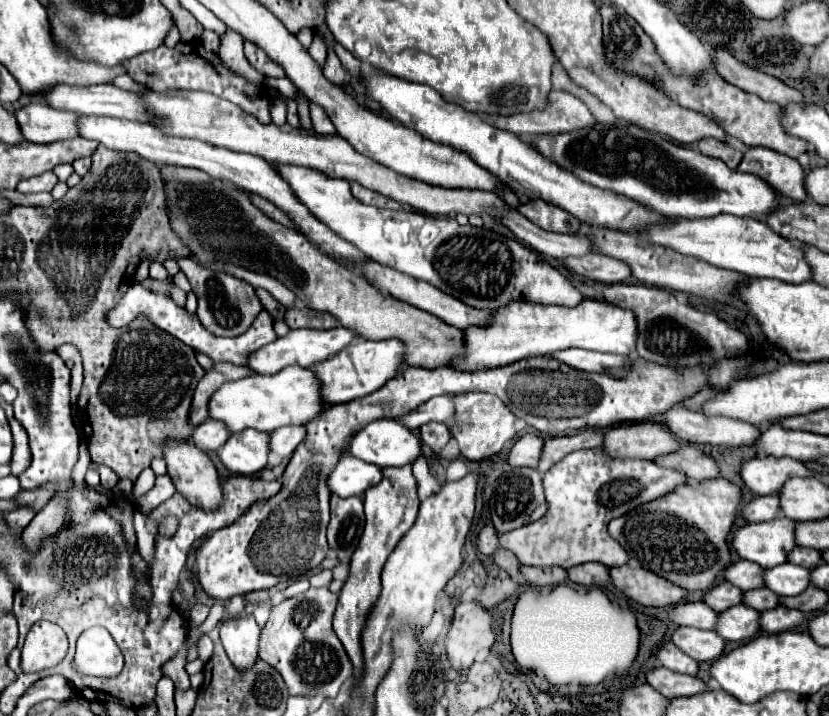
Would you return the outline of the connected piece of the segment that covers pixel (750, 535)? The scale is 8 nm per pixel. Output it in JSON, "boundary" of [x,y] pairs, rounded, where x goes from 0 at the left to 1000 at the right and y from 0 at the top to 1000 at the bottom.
{"boundary":[[[940,721],[928,729],[916,732],[901,732],[887,743],[884,765],[891,771],[896,782],[913,785],[920,793],[932,793],[937,788],[947,788],[952,771],[959,765],[959,726],[952,726],[949,721]]]}

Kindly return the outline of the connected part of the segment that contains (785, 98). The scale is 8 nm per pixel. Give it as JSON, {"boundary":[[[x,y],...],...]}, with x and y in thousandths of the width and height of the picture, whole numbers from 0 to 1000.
{"boundary":[[[877,67],[860,70],[860,95],[867,101],[870,109],[882,115],[884,120],[889,120],[899,128],[913,131],[923,142],[937,142],[945,148],[949,142],[966,142],[969,140],[966,128],[945,117],[935,106],[928,106],[923,101],[913,101],[911,95],[894,89],[889,81],[884,81],[884,75]]]}

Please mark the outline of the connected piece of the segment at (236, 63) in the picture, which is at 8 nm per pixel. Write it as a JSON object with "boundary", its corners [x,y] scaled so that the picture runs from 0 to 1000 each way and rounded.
{"boundary":[[[274,39],[274,45],[267,50],[264,78],[267,78],[267,84],[269,84],[276,95],[291,101],[293,106],[298,106],[298,109],[305,112],[305,115],[317,117],[317,106],[300,89],[300,84],[296,84],[291,50],[286,50],[279,39]]]}

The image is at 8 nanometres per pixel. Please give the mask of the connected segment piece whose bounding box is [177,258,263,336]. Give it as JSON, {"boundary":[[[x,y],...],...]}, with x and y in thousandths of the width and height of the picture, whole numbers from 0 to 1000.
{"boundary":[[[214,360],[214,369],[218,374],[218,380],[226,385],[238,419],[240,419],[240,430],[238,430],[238,444],[242,447],[245,458],[252,461],[257,469],[286,469],[293,466],[305,447],[312,441],[312,436],[317,433],[308,402],[279,383],[257,377],[257,374],[247,374],[242,369],[238,369],[233,360]]]}

